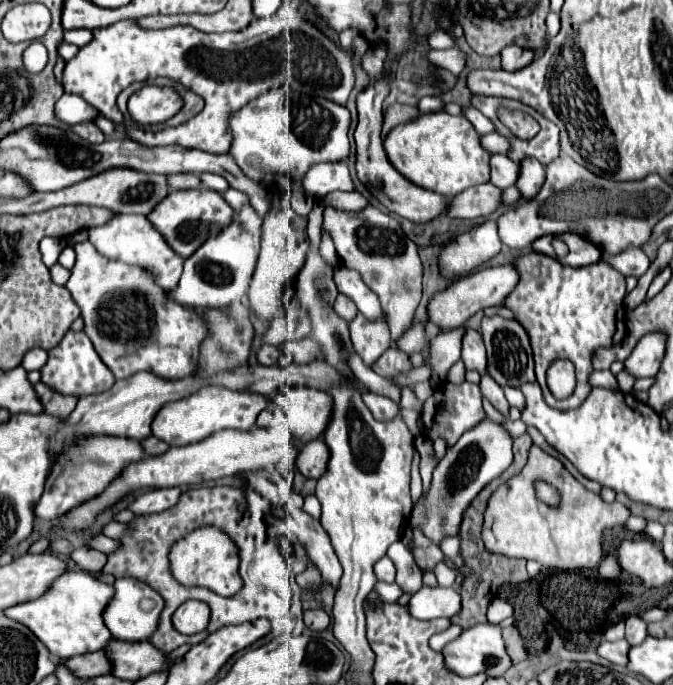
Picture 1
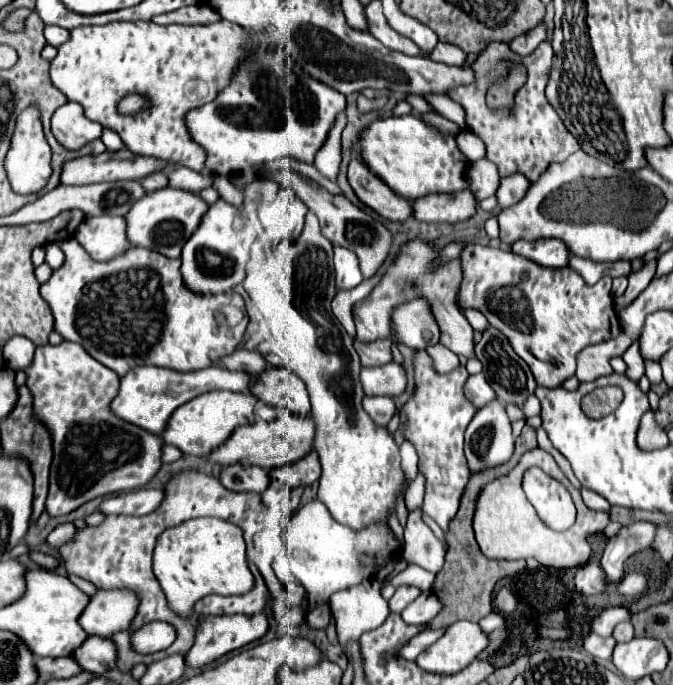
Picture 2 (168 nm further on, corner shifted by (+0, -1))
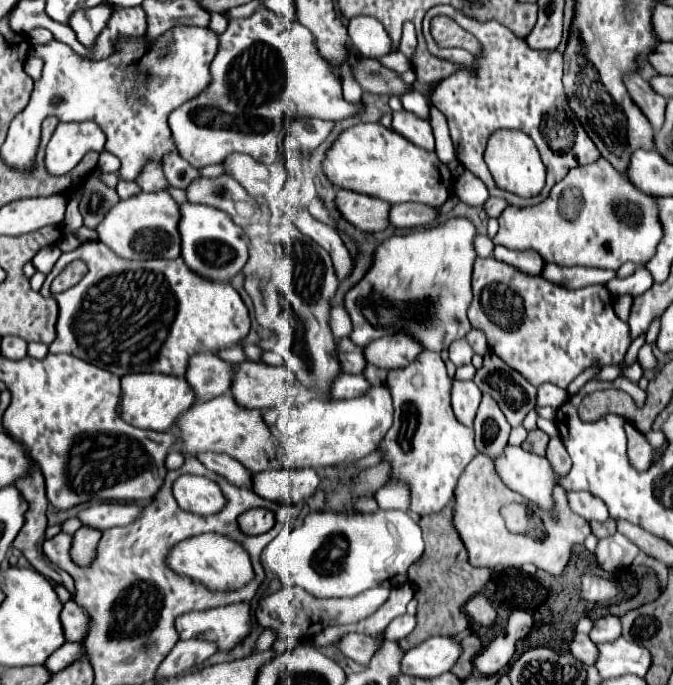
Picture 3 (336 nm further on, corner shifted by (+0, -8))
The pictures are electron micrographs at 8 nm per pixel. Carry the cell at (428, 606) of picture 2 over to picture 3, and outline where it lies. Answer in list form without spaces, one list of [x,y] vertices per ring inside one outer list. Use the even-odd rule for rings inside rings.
[[[400,615],[400,617],[396,617],[396,619],[392,619],[388,623],[388,627],[384,629],[384,639],[386,641],[400,641],[414,627],[416,627],[416,617],[412,617],[412,615]]]

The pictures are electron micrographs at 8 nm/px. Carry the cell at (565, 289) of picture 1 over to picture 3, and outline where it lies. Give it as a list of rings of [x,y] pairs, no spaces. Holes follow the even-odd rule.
[[[478,257],[472,289],[474,301],[468,309],[472,327],[486,335],[492,353],[522,373],[534,387],[552,383],[566,389],[590,367],[622,363],[632,343],[630,327],[616,317],[606,285],[570,291],[538,275],[526,275],[494,257]]]

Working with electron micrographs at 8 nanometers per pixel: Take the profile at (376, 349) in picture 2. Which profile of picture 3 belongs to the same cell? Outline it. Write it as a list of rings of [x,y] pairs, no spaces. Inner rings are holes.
[[[348,337],[338,339],[338,343],[336,343],[336,355],[338,355],[340,371],[342,373],[352,373],[352,375],[362,373],[362,369],[366,367],[362,351],[364,349],[358,347],[358,345],[352,345],[352,341],[348,341]]]

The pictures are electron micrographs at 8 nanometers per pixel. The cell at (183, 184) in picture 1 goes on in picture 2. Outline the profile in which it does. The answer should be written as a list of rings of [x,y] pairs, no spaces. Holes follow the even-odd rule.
[[[166,172],[150,174],[148,178],[144,178],[144,180],[142,180],[142,186],[144,186],[148,192],[154,192],[154,190],[166,188],[166,186],[168,186],[168,176],[166,176]]]

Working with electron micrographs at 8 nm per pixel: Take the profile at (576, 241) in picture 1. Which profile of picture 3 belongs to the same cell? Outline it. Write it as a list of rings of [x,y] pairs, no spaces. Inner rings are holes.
[[[494,247],[494,259],[504,261],[508,265],[514,265],[516,269],[522,269],[522,273],[536,273],[540,275],[542,267],[544,267],[544,259],[538,257],[538,253],[532,251],[514,251],[508,247]]]

